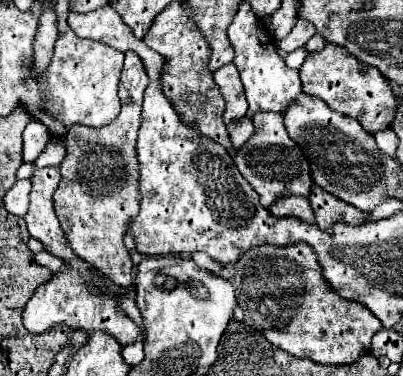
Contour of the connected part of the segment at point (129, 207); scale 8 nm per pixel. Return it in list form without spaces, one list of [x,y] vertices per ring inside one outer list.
[[[126,53],[124,69],[120,77],[118,97],[122,101],[120,115],[104,127],[82,127],[74,125],[66,135],[66,157],[60,165],[62,179],[58,189],[52,195],[54,201],[54,213],[66,233],[66,239],[70,247],[90,265],[94,265],[102,275],[106,275],[116,285],[132,285],[132,259],[130,251],[124,247],[124,233],[126,225],[132,221],[132,217],[138,215],[140,209],[140,191],[138,191],[138,159],[136,159],[136,135],[142,123],[142,97],[144,89],[148,85],[148,75],[144,69],[144,63],[136,53]]]

